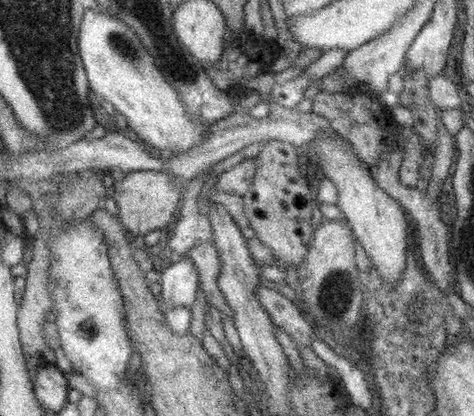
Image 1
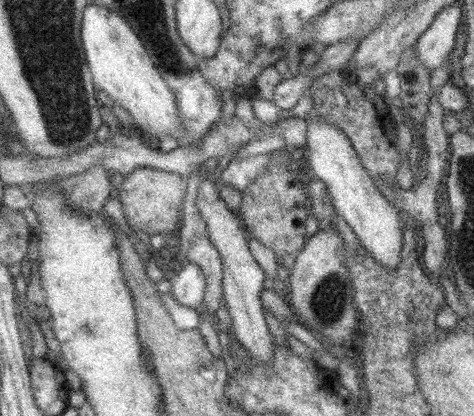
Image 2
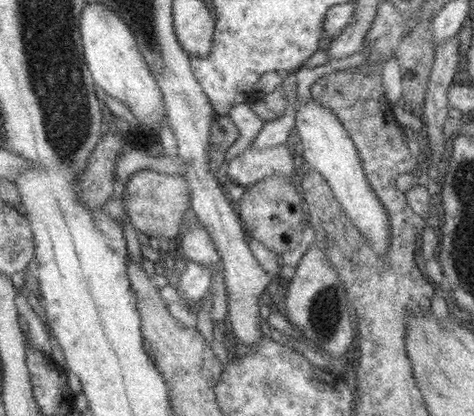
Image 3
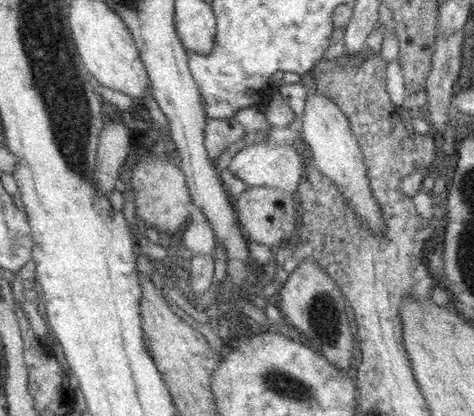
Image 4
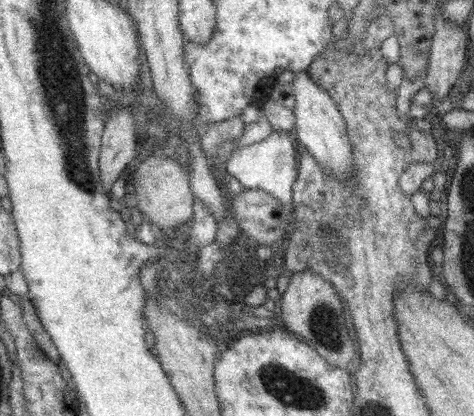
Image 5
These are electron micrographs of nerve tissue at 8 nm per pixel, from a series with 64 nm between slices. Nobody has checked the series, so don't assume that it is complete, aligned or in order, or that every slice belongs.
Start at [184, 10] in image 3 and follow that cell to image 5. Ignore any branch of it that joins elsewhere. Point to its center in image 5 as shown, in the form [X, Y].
[196, 14]

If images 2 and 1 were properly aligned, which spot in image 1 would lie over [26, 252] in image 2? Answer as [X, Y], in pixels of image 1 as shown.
[25, 256]

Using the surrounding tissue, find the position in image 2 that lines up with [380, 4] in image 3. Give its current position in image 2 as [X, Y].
[379, 8]

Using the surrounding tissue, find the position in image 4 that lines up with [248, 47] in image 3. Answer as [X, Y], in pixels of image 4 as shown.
[254, 46]

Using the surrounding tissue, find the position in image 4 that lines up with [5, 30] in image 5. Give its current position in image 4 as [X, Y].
[0, 28]

